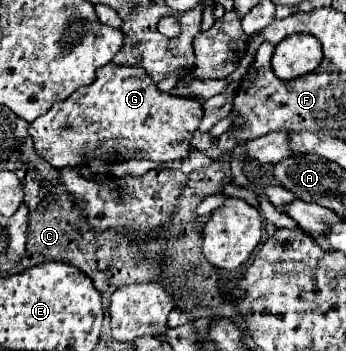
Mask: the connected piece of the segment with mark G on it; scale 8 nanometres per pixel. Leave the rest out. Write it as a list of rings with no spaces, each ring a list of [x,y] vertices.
[[[109,62],[99,68],[93,84],[75,90],[65,102],[55,104],[55,108],[31,122],[29,134],[39,156],[57,168],[87,164],[93,158],[105,162],[137,158],[161,164],[189,154],[189,142],[201,118],[199,100],[163,94],[141,68]]]

